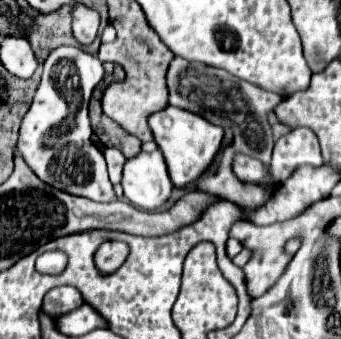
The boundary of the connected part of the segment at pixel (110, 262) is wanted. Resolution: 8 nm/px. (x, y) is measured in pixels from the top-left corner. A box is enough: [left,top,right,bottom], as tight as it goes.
[95,242,129,274]

